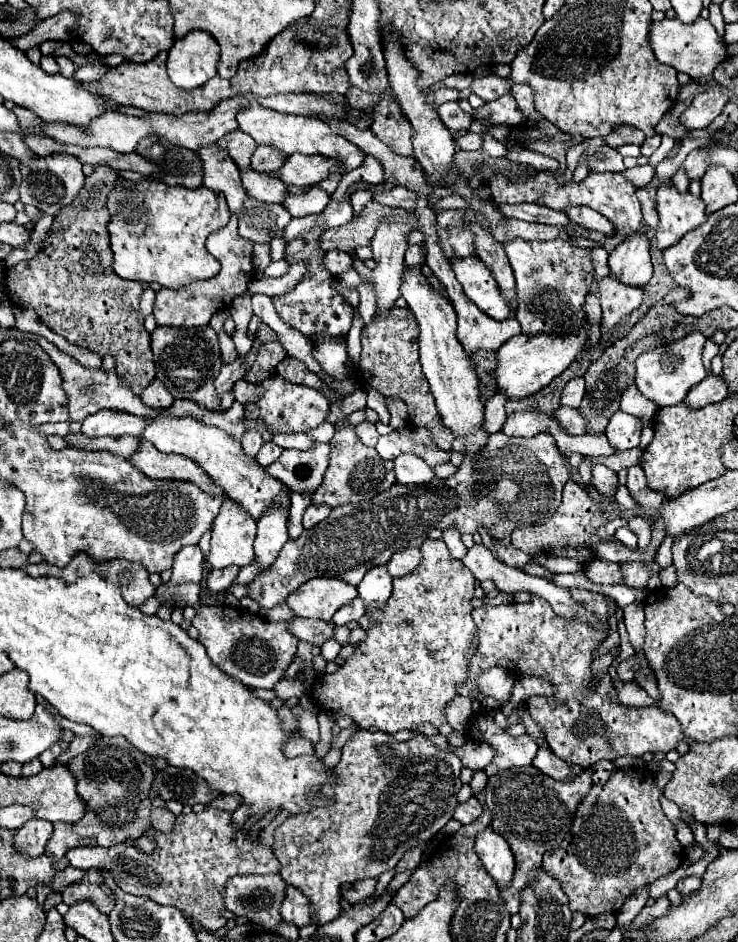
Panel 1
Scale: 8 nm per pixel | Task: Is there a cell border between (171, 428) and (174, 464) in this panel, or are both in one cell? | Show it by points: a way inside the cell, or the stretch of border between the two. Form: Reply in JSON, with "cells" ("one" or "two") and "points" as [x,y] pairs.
{"cells":"two","points":[[141,439],[146,439],[146,441],[153,443],[154,447],[162,453],[183,455],[195,461],[210,478],[210,481]]}

